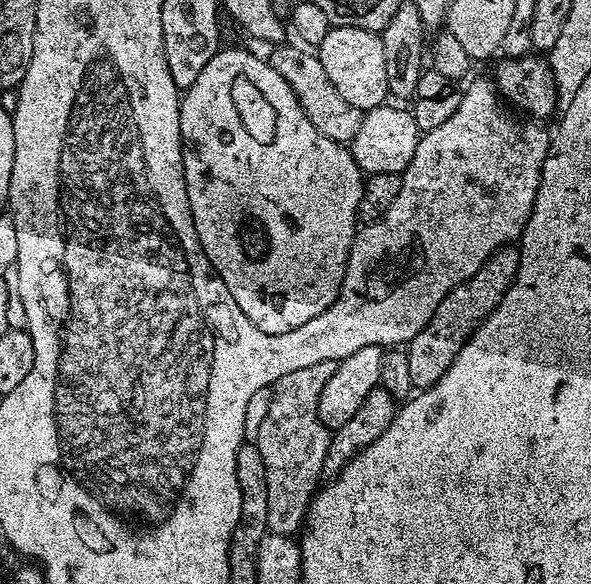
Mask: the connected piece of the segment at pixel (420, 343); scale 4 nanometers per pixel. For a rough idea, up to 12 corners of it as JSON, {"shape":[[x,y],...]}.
{"shape":[[503,246],[441,299],[405,348],[428,389],[501,303],[519,270]]}

